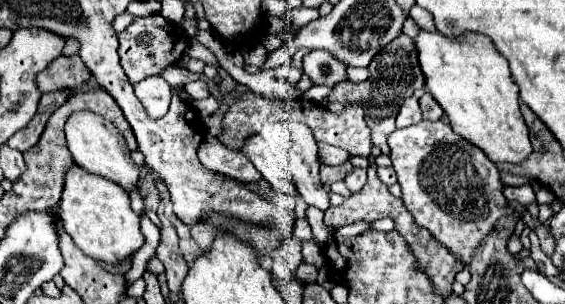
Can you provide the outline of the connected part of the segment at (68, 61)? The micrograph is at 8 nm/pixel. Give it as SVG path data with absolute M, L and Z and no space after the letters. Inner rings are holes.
M78 54L74 56L60 56L46 70L36 76L36 86L42 94L74 88L86 84L90 78L90 70L84 66Z

